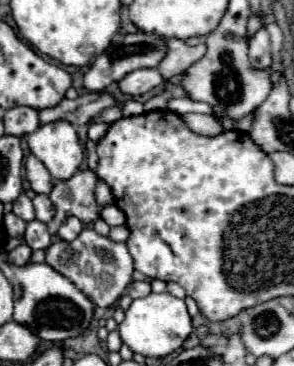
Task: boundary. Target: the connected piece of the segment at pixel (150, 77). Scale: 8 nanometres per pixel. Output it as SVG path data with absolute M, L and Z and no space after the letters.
M141 68L141 70L127 74L119 82L119 88L121 88L121 92L125 92L129 96L141 96L141 94L151 92L153 88L161 86L163 82L165 80L163 80L163 76L159 76L157 68Z

